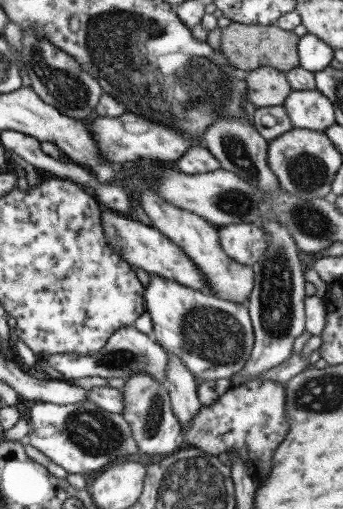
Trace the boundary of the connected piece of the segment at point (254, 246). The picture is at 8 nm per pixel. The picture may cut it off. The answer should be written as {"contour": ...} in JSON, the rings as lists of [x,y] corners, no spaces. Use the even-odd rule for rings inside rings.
{"contour":[[[233,223],[218,227],[221,248],[231,259],[247,266],[257,265],[269,245],[268,233],[257,223]]]}

